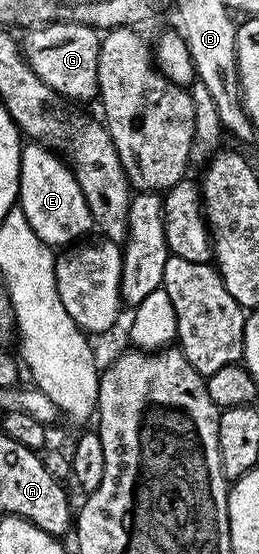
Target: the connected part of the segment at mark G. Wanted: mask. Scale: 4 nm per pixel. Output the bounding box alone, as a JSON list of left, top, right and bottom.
[20,21,102,100]

